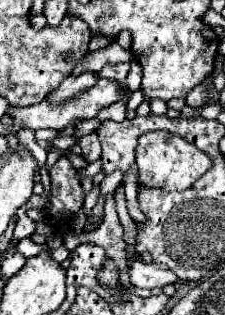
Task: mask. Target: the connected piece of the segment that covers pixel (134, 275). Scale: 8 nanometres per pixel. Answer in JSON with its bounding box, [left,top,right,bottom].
[127,255,177,289]

